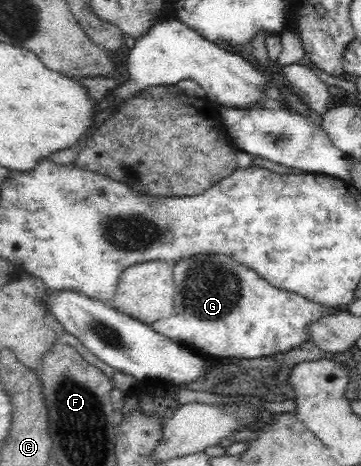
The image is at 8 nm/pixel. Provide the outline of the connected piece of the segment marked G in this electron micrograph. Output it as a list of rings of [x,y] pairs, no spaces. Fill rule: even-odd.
[[[197,253],[193,257],[185,257],[174,264],[173,274],[176,288],[173,314],[156,320],[150,327],[161,336],[187,345],[201,356],[207,355],[209,358],[256,359],[288,351],[307,342],[305,327],[309,322],[333,313],[328,306],[309,301],[299,293],[277,289],[247,265],[240,264],[233,257],[221,256],[220,253]]]

